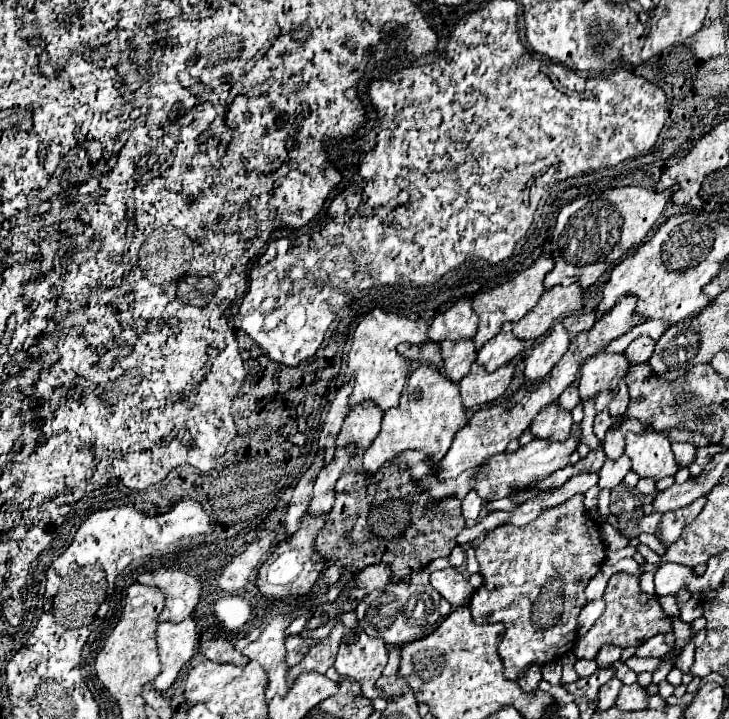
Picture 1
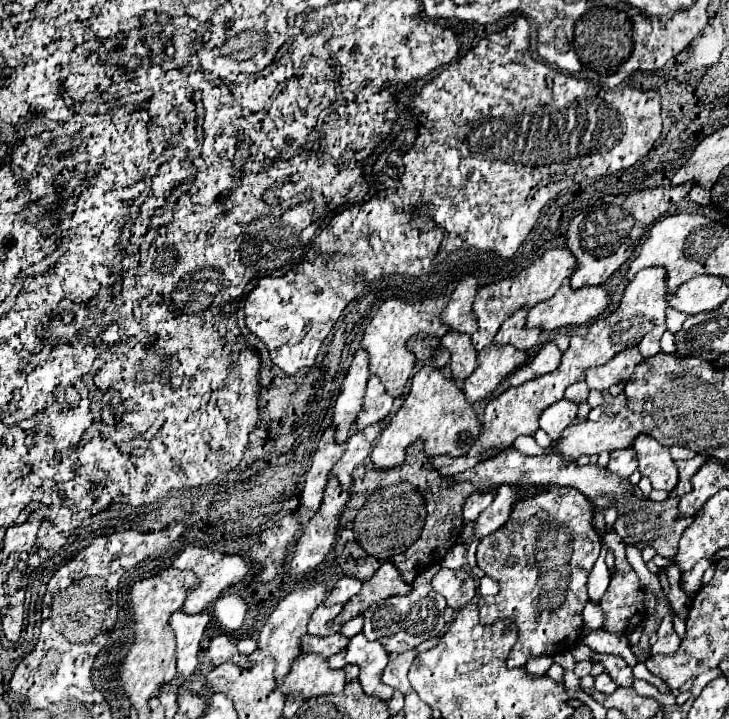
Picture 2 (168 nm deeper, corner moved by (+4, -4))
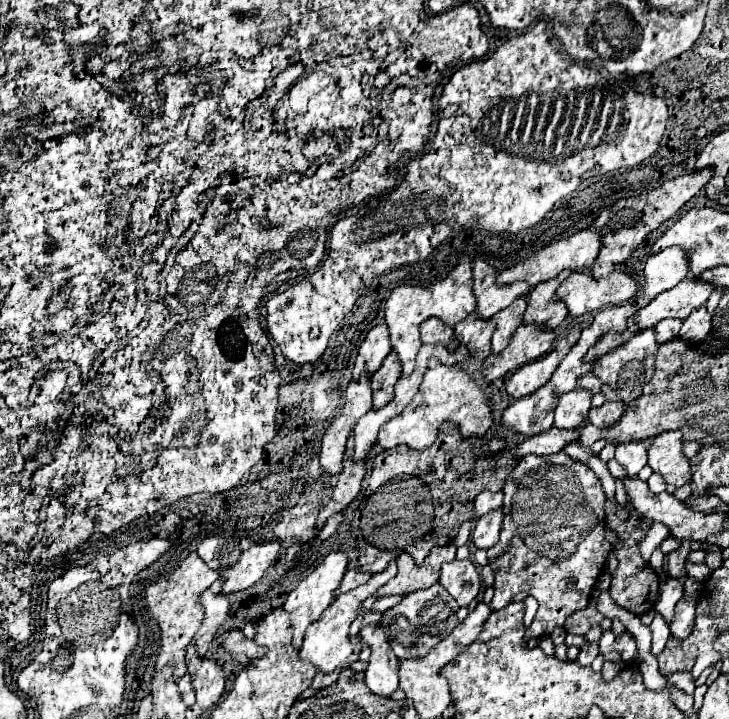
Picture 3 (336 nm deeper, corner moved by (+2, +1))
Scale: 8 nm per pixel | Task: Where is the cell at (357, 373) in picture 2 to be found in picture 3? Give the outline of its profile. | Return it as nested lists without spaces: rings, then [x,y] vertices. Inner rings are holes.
[[[380,320],[366,336],[366,340],[362,342],[358,356],[356,356],[356,364],[354,364],[354,378],[356,374],[360,374],[362,368],[366,368],[370,374],[374,374],[384,358],[390,354],[392,344],[390,344],[390,336],[388,336],[388,326],[384,320]]]

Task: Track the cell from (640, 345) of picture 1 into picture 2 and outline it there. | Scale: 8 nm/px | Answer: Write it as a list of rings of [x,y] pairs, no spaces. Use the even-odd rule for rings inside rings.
[[[660,325],[660,327],[654,327],[650,333],[646,333],[642,337],[642,341],[636,345],[642,357],[652,357],[652,355],[660,353],[660,337],[662,337],[664,331],[666,331],[666,327]]]

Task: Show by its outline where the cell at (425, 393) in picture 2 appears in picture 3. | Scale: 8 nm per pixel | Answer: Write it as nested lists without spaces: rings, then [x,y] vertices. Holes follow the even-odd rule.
[[[438,358],[428,360],[428,368],[424,380],[420,384],[414,400],[394,418],[390,418],[378,432],[378,444],[388,450],[398,444],[406,444],[410,448],[428,448],[440,430],[444,420],[456,422],[460,426],[462,436],[484,436],[492,426],[492,410],[488,406],[488,398],[484,390],[474,382],[470,374],[466,374],[460,366],[446,366]]]

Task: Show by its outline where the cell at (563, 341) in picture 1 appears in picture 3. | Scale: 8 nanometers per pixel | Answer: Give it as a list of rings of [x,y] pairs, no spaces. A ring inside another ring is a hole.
[[[554,350],[544,354],[542,358],[538,358],[534,362],[524,364],[508,380],[506,392],[512,398],[522,398],[522,396],[532,394],[534,390],[538,390],[540,386],[544,386],[550,380],[550,376],[558,368],[558,364],[560,364],[560,356]]]

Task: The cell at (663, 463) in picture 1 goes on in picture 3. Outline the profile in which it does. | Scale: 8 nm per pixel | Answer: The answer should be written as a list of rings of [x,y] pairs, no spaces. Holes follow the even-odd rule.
[[[664,432],[652,438],[648,448],[648,466],[664,478],[666,484],[684,486],[690,482],[690,462],[682,452],[682,434],[680,432]]]

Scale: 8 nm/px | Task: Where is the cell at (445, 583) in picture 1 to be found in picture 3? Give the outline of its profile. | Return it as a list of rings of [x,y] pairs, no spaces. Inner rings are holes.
[[[454,560],[442,566],[440,584],[444,584],[458,606],[468,606],[480,592],[480,574],[470,560]]]

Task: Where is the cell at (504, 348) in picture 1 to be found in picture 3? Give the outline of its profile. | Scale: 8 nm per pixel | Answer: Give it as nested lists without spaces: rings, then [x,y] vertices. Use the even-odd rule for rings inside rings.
[[[564,270],[556,278],[536,284],[532,294],[528,296],[528,310],[524,314],[524,324],[536,322],[536,324],[546,324],[546,328],[556,328],[568,316],[568,308],[556,296],[556,290],[570,274],[572,270]]]

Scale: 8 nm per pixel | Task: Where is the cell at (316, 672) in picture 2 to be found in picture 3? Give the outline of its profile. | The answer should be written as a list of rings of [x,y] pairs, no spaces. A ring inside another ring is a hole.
[[[392,560],[384,572],[372,574],[372,578],[366,584],[362,584],[362,586],[358,586],[358,588],[346,592],[346,594],[340,594],[336,598],[336,604],[332,604],[328,608],[328,614],[324,614],[324,618],[320,618],[320,622],[314,622],[312,626],[308,626],[308,630],[304,634],[304,644],[300,648],[300,658],[312,662],[322,672],[332,672],[336,668],[346,668],[352,662],[356,662],[358,654],[362,650],[362,644],[350,640],[350,624],[356,620],[362,602],[368,596],[372,596],[378,588],[382,588],[394,576],[396,576],[396,560]]]

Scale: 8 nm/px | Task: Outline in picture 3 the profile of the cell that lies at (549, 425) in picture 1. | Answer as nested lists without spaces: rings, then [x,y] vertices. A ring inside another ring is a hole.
[[[574,388],[568,394],[562,394],[556,406],[556,414],[554,414],[554,426],[560,430],[572,430],[578,428],[586,416],[588,410],[592,408],[592,392],[584,390],[584,388]]]

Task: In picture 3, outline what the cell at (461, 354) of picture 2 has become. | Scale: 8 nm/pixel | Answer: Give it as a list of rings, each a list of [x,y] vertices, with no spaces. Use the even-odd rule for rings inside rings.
[[[468,314],[468,318],[464,318],[462,322],[458,322],[454,326],[456,338],[466,344],[472,346],[472,356],[474,358],[488,358],[492,352],[490,346],[490,338],[496,330],[494,320],[484,320],[478,314]]]

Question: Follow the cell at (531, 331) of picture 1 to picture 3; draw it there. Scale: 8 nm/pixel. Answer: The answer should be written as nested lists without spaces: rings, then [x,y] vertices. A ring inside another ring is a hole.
[[[620,268],[604,278],[590,278],[582,272],[574,272],[562,282],[558,290],[572,316],[582,316],[586,312],[628,302],[636,296],[636,292],[636,280]]]

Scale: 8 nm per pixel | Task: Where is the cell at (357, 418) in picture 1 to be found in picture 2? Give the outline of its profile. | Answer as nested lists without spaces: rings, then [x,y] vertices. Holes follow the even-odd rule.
[[[372,375],[368,379],[368,387],[366,387],[366,395],[362,401],[362,409],[354,421],[356,429],[362,431],[370,425],[376,425],[380,421],[386,419],[386,415],[392,411],[394,407],[394,399],[390,395],[386,395],[386,389],[382,387],[380,379],[376,375]]]

